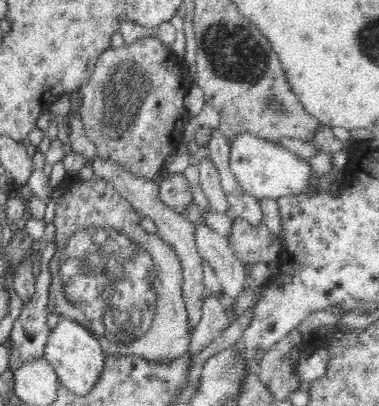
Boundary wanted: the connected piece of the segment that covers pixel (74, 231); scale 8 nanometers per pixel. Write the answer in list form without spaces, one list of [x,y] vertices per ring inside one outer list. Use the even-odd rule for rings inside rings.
[[[69,174],[55,177],[54,221],[48,226],[57,229],[54,240],[59,248],[59,277],[62,279],[66,299],[79,307],[79,316],[101,342],[108,354],[131,355],[165,362],[175,360],[188,352],[188,312],[182,294],[182,266],[170,244],[159,234],[147,234],[139,225],[139,212],[123,199],[110,183],[93,176],[89,182],[71,179]]]

